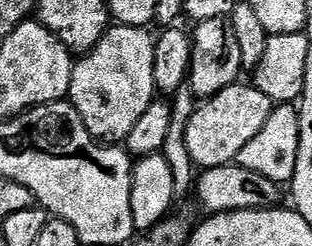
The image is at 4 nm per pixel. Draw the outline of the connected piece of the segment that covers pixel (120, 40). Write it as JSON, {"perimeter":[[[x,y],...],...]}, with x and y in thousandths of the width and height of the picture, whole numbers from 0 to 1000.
{"perimeter":[[[401,98],[349,110],[337,146],[231,264],[218,407],[263,480],[295,565],[337,585],[394,577],[468,431],[503,402],[494,333],[494,203],[500,146],[474,114]]]}

